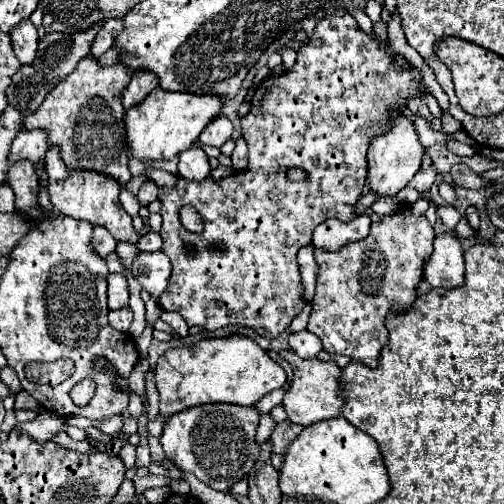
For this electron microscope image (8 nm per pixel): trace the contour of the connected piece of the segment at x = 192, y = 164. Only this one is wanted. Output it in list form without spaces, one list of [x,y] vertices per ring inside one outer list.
[[[192,146],[190,150],[178,154],[178,174],[186,180],[198,180],[198,182],[210,176],[208,156],[200,146]]]

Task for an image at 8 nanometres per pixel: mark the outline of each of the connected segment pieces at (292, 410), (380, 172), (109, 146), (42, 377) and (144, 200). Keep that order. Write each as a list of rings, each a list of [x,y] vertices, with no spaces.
[[[282,350],[280,356],[292,366],[294,378],[290,388],[284,394],[282,406],[288,414],[288,420],[300,426],[310,426],[314,422],[326,420],[326,418],[336,418],[340,416],[340,408],[344,404],[344,400],[340,398],[340,390],[338,390],[338,376],[340,376],[340,368],[334,362],[322,362],[318,358],[312,360],[304,360],[300,356],[296,356],[292,350]]]
[[[404,114],[392,116],[392,124],[394,124],[392,130],[384,136],[374,138],[370,144],[370,150],[368,150],[366,184],[368,184],[370,192],[374,192],[376,196],[382,196],[382,198],[396,196],[414,178],[414,174],[422,166],[422,154],[424,154],[424,148],[418,142],[414,124]]]
[[[84,58],[76,70],[54,88],[42,106],[24,120],[26,130],[46,130],[48,146],[58,146],[70,170],[94,170],[114,178],[118,184],[130,180],[128,148],[124,128],[122,90],[130,84],[130,72],[122,64],[102,68],[96,60]]]
[[[60,358],[56,362],[30,362],[26,366],[26,378],[30,382],[56,386],[70,378],[74,372],[74,362],[68,358]]]
[[[146,180],[146,182],[140,186],[140,190],[138,190],[136,198],[138,198],[140,206],[148,206],[150,202],[154,202],[154,200],[158,198],[158,186],[156,186],[154,182]]]

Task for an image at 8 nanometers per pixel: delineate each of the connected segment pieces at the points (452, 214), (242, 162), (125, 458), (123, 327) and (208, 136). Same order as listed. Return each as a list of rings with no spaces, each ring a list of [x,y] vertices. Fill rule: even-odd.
[[[452,205],[437,206],[437,214],[441,218],[443,224],[448,227],[447,230],[454,231],[456,225],[461,219],[461,215]]]
[[[244,140],[236,142],[236,150],[234,150],[234,154],[230,158],[232,158],[232,166],[236,170],[244,170],[248,166],[248,146],[246,146]]]
[[[126,444],[120,450],[118,456],[124,462],[126,469],[130,469],[136,462],[136,447],[132,444]]]
[[[130,308],[114,310],[114,312],[108,314],[108,318],[110,318],[110,324],[112,324],[116,330],[120,330],[120,332],[128,332],[128,328],[130,328],[130,324],[132,324],[132,312],[130,312]]]
[[[218,116],[216,120],[212,120],[204,132],[200,134],[200,144],[208,144],[208,146],[216,146],[220,148],[224,142],[228,142],[232,136],[232,122],[226,116]]]

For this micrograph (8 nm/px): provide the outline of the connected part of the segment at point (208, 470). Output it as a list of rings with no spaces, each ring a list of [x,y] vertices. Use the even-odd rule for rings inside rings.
[[[204,404],[188,408],[166,420],[160,444],[166,458],[180,470],[194,474],[206,486],[228,492],[230,486],[242,480],[258,460],[260,446],[254,442],[254,432],[260,414],[254,406],[242,408],[232,404]]]

